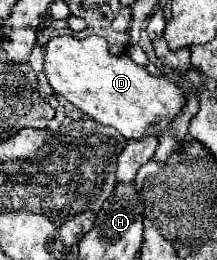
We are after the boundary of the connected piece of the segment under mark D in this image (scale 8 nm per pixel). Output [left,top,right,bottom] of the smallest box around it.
[43,37,185,139]

